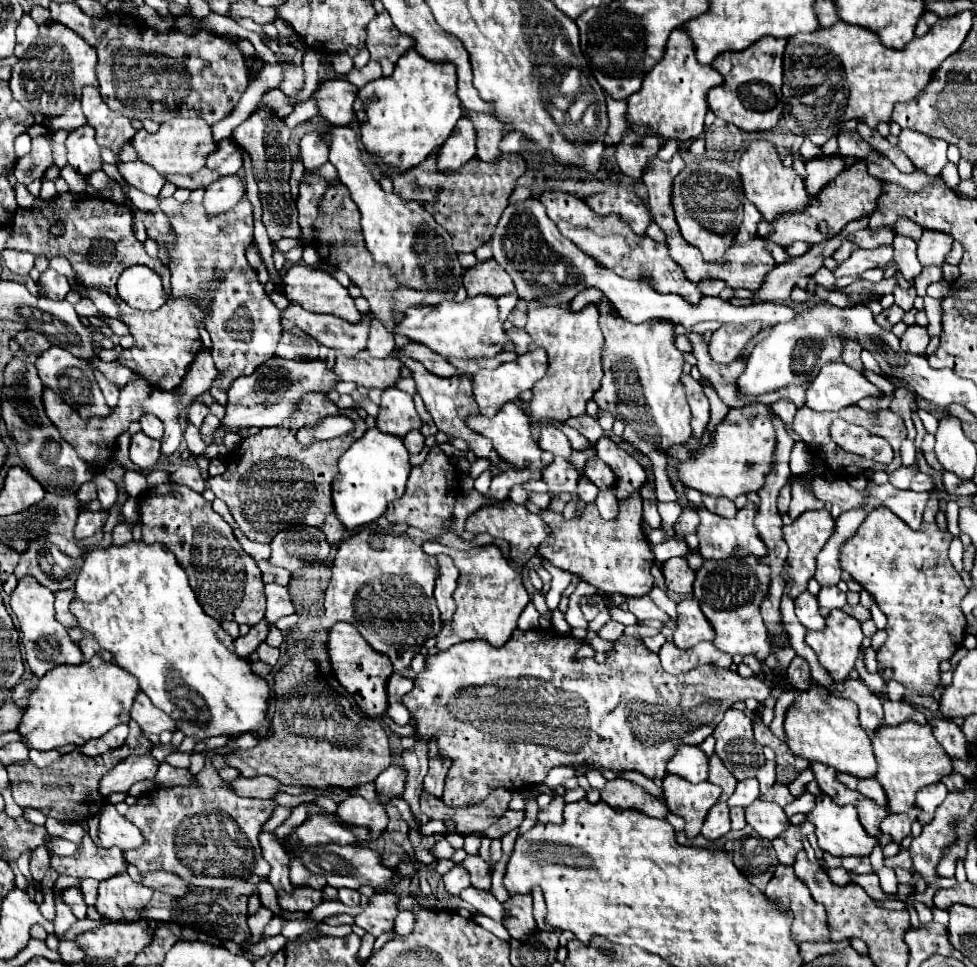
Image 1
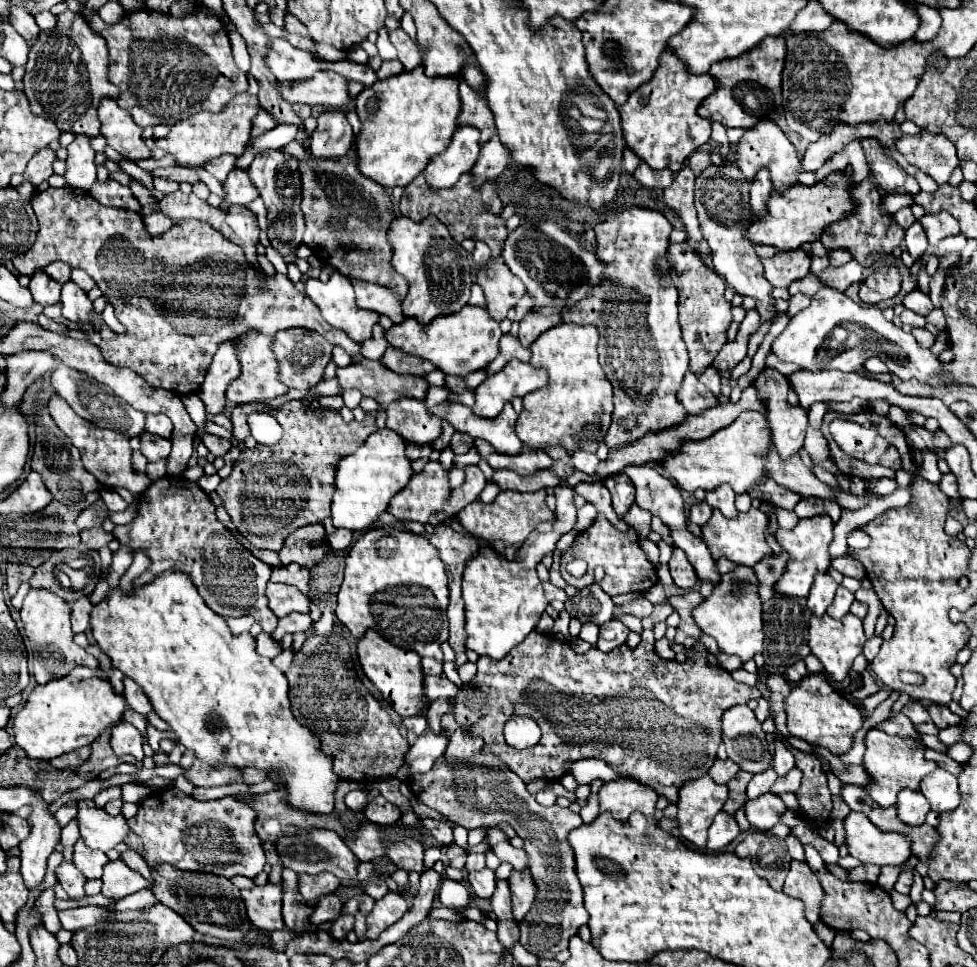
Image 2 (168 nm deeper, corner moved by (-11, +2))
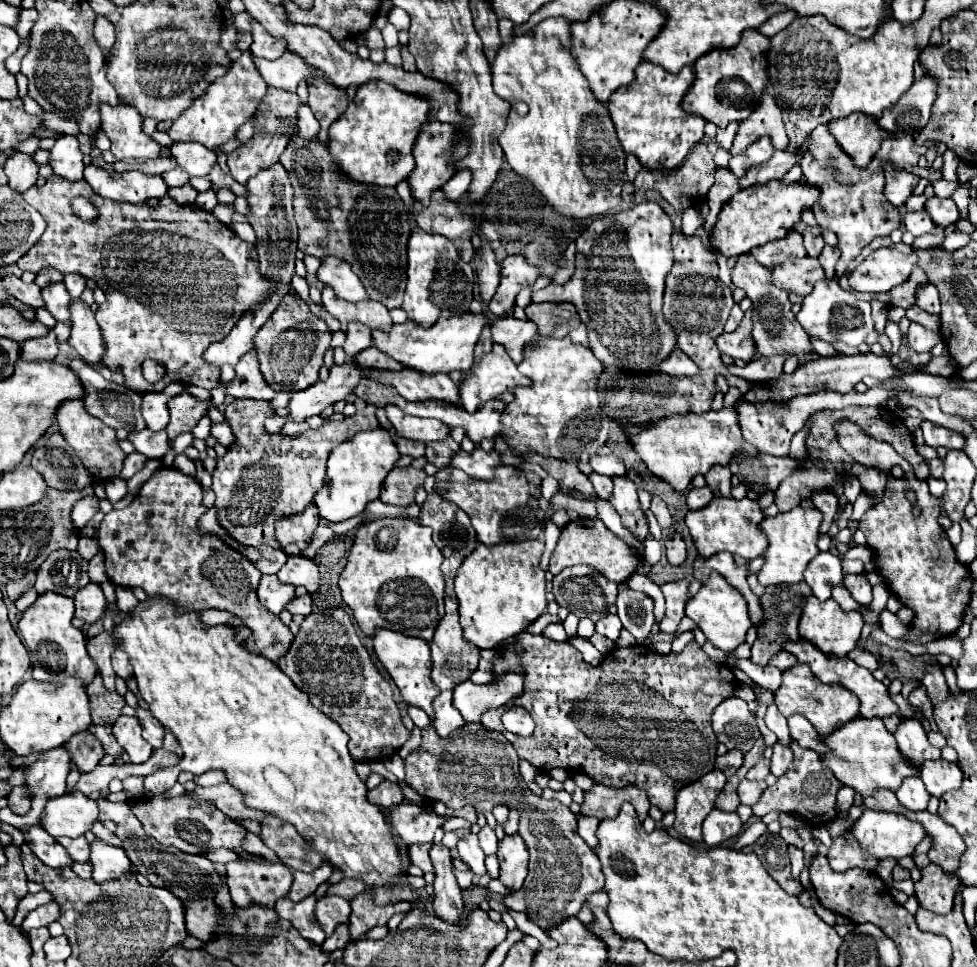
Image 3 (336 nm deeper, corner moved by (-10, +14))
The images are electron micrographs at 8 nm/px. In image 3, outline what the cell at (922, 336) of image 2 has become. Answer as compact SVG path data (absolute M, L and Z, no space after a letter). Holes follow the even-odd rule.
M912 322L910 330L908 330L908 340L916 352L930 352L932 346L942 340L942 336L940 336L940 332L932 332L932 330Z

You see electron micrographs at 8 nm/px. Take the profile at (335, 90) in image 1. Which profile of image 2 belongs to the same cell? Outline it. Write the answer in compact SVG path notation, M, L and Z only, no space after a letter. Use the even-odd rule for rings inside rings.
M317 72L307 80L297 82L277 82L281 90L281 98L289 104L307 104L307 106L323 106L333 110L345 110L353 98L345 92L347 78L337 72Z

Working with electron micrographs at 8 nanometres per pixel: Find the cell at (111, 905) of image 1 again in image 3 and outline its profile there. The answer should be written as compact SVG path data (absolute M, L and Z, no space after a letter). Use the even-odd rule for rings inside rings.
M100 840L92 842L90 848L92 848L90 862L94 866L92 880L96 884L102 884L106 880L116 880L116 878L132 872L132 862L128 860L128 856L126 856L126 852L122 848L108 846L108 844L100 842Z

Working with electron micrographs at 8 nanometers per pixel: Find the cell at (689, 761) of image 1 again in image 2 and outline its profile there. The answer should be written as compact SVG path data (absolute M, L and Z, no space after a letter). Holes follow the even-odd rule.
M715 760L715 764L709 770L709 776L717 784L727 784L737 772L739 772L739 766L735 762L731 762L731 760Z

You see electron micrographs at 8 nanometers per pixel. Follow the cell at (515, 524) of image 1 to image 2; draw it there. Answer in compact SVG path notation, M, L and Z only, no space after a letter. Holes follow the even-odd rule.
M513 490L499 492L491 504L471 502L457 514L457 520L471 536L487 540L497 554L505 556L507 560L513 560L513 556L519 552L519 546L527 540L533 528L537 528L539 522L553 518L553 512L545 504L545 496L547 496L545 490L533 494L521 494Z

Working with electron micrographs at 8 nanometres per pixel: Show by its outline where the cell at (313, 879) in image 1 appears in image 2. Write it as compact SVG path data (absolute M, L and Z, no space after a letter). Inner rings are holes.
M329 872L317 876L299 876L299 892L303 900L311 902L325 894L333 894L341 886L341 880Z

